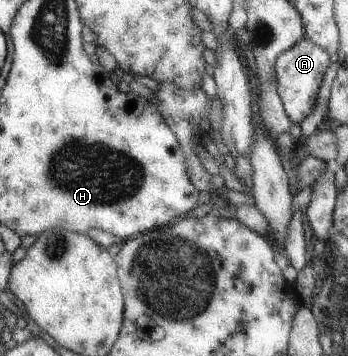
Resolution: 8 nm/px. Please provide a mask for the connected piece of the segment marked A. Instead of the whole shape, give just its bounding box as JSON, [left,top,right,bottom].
[274,38,330,123]

